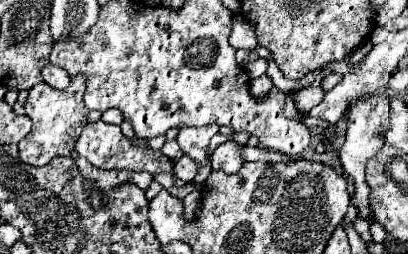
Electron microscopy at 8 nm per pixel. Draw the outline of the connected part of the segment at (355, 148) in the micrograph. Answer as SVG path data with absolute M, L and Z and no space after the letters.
M383 94L369 96L365 100L359 100L357 104L351 106L349 110L349 120L347 120L347 134L345 142L341 146L341 164L343 172L353 178L355 182L355 194L351 198L351 204L359 210L359 216L365 220L371 220L371 208L369 208L369 186L365 182L365 164L375 156L375 152L385 146L385 134L389 130L389 100Z

